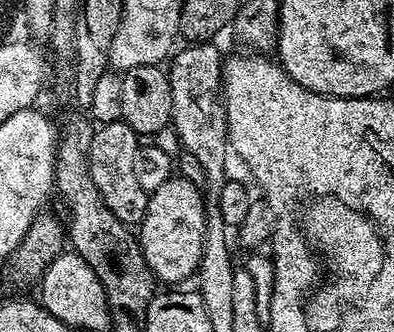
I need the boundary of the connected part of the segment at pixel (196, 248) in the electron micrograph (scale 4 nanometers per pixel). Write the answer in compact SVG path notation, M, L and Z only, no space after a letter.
M174 176L158 184L149 193L150 201L140 225L142 253L155 281L166 286L178 286L181 280L192 277L201 266L205 242L204 192L196 183Z

